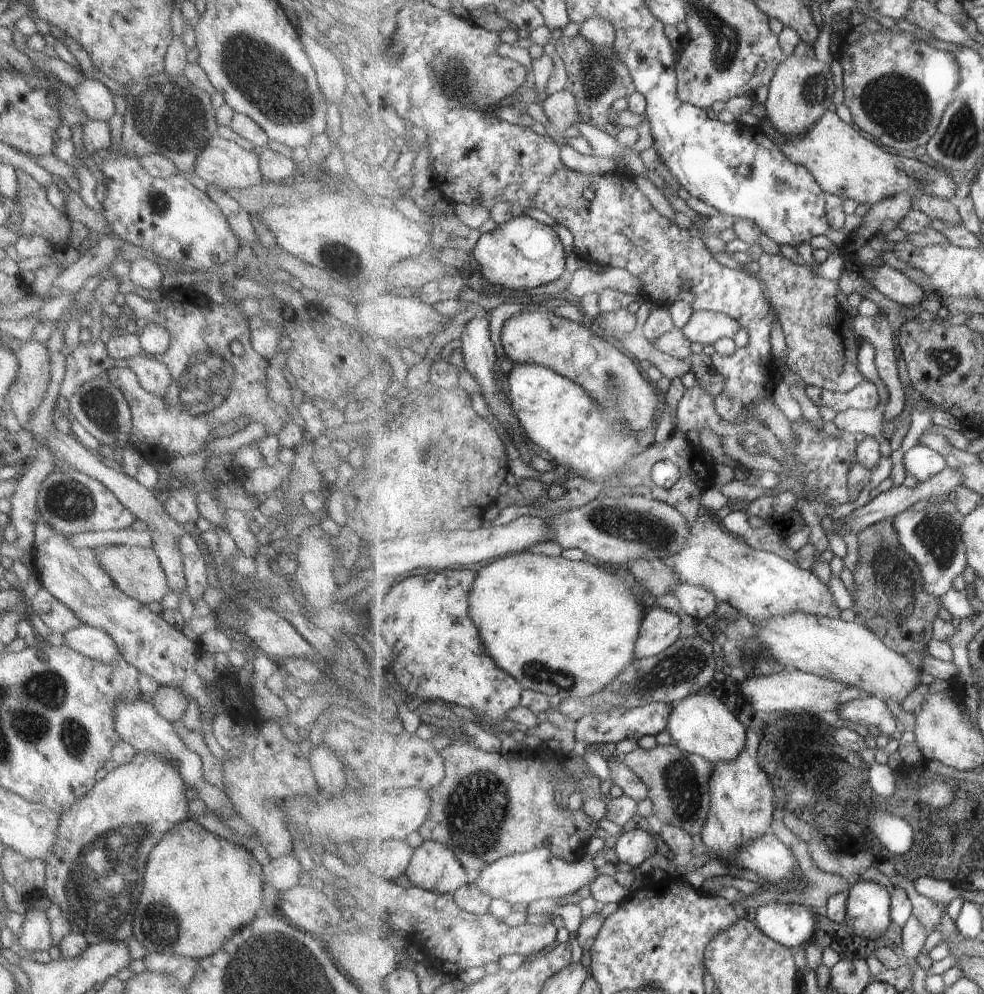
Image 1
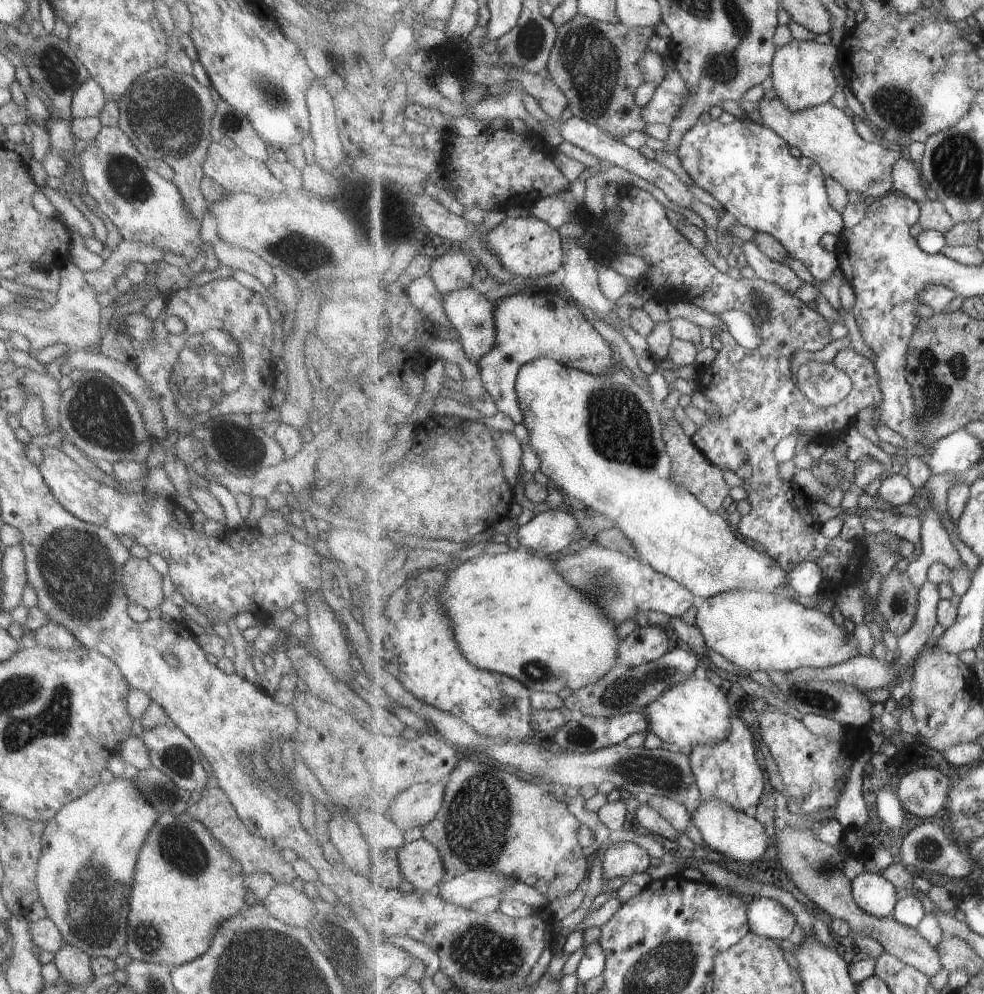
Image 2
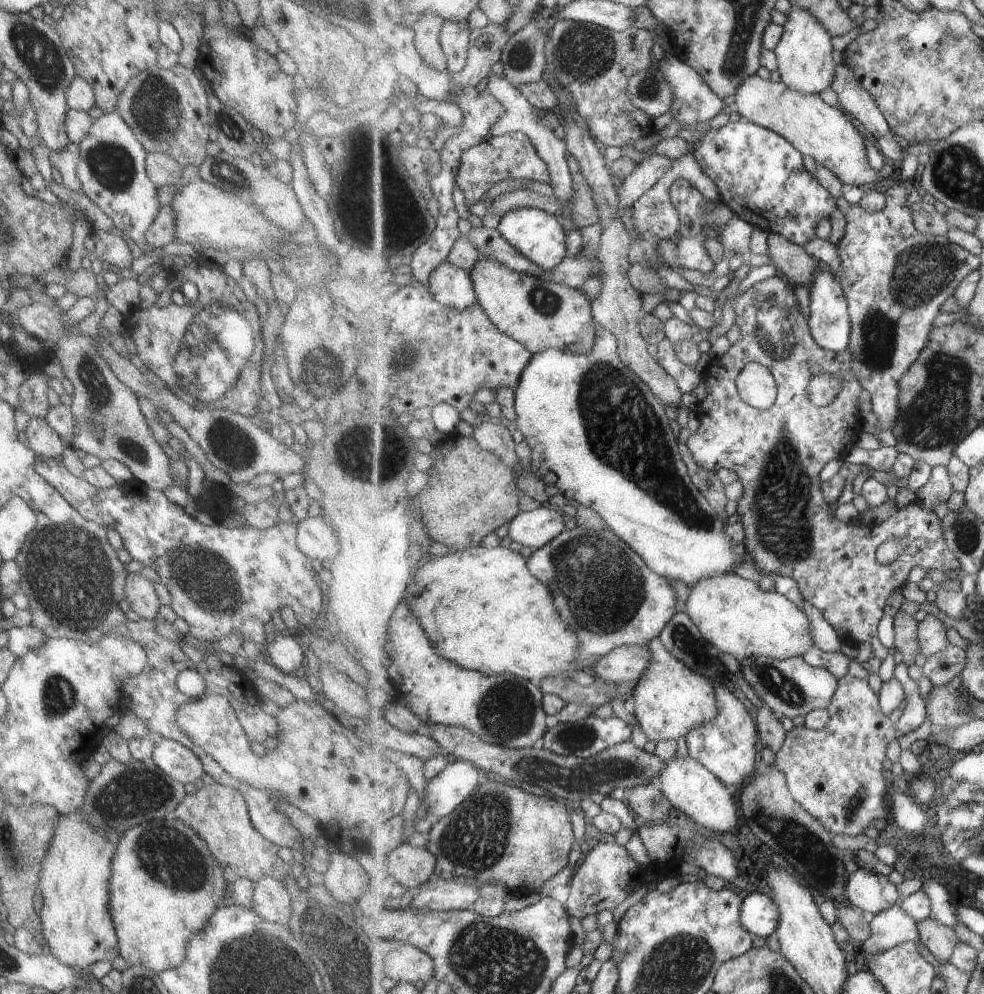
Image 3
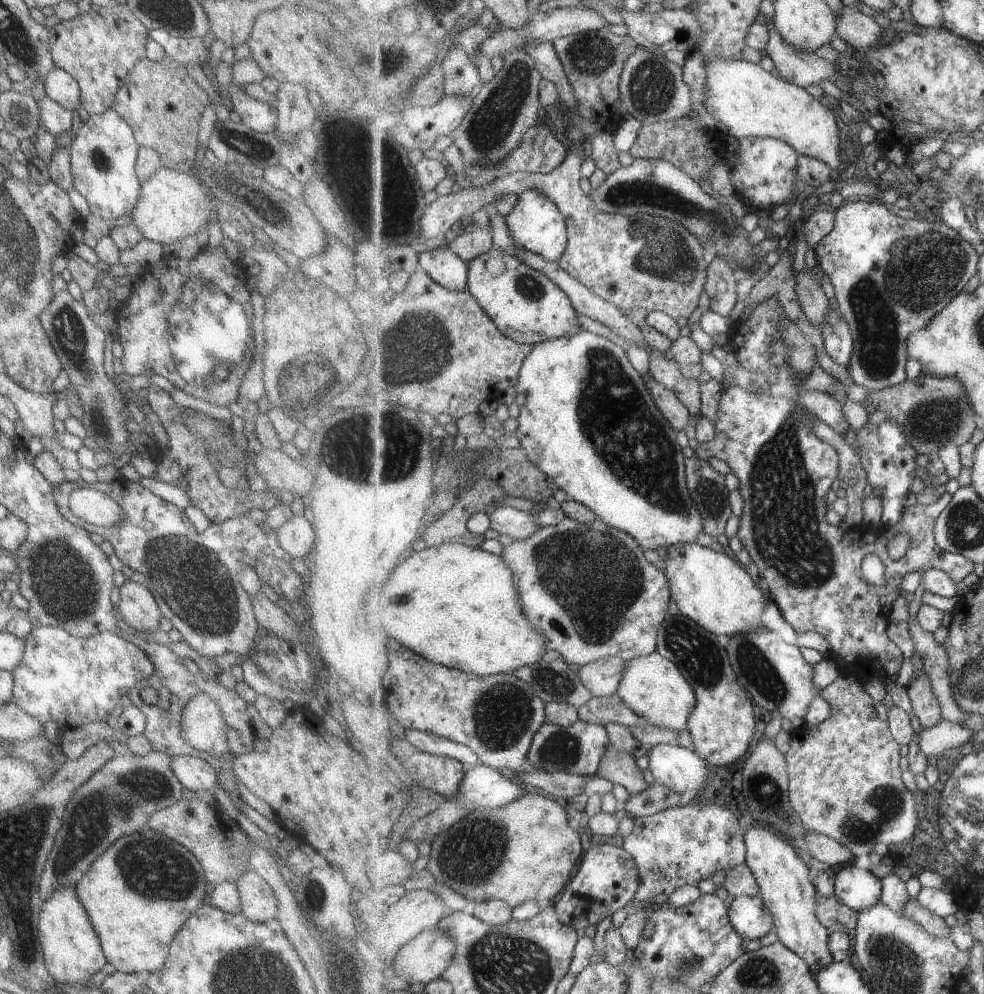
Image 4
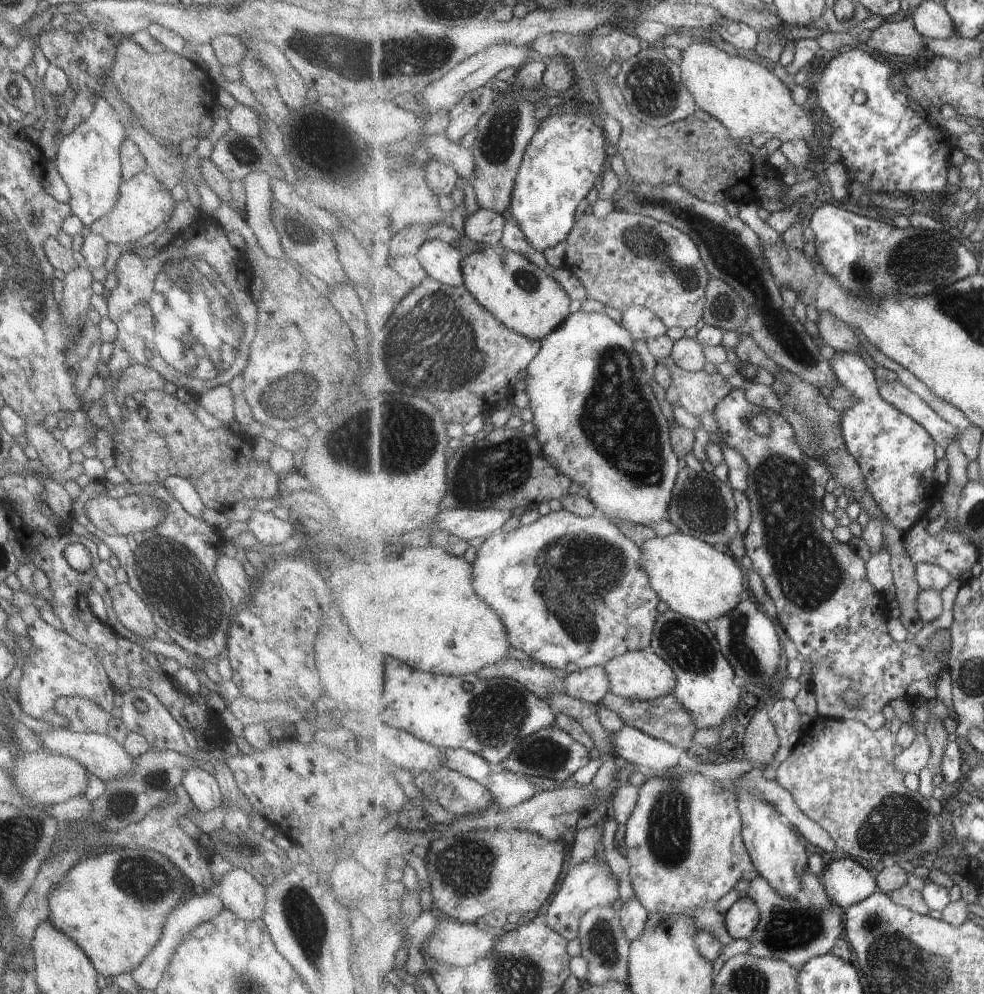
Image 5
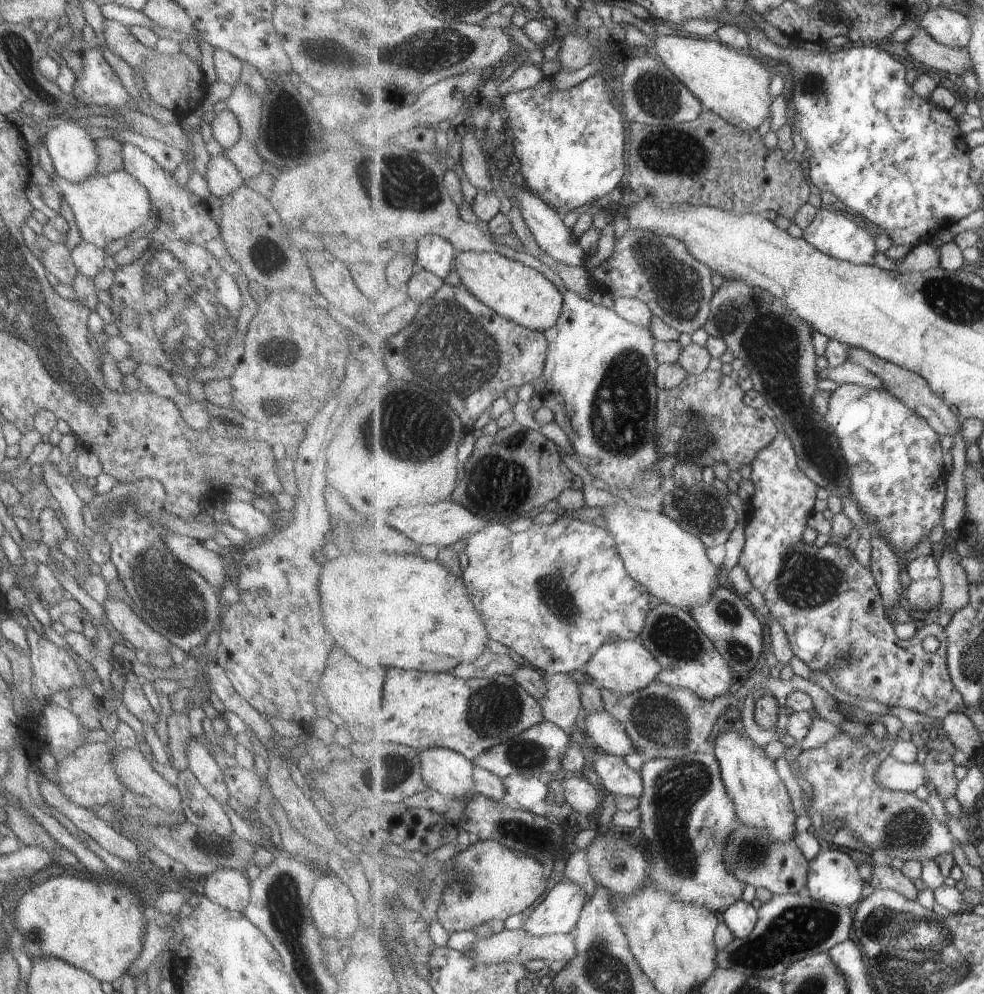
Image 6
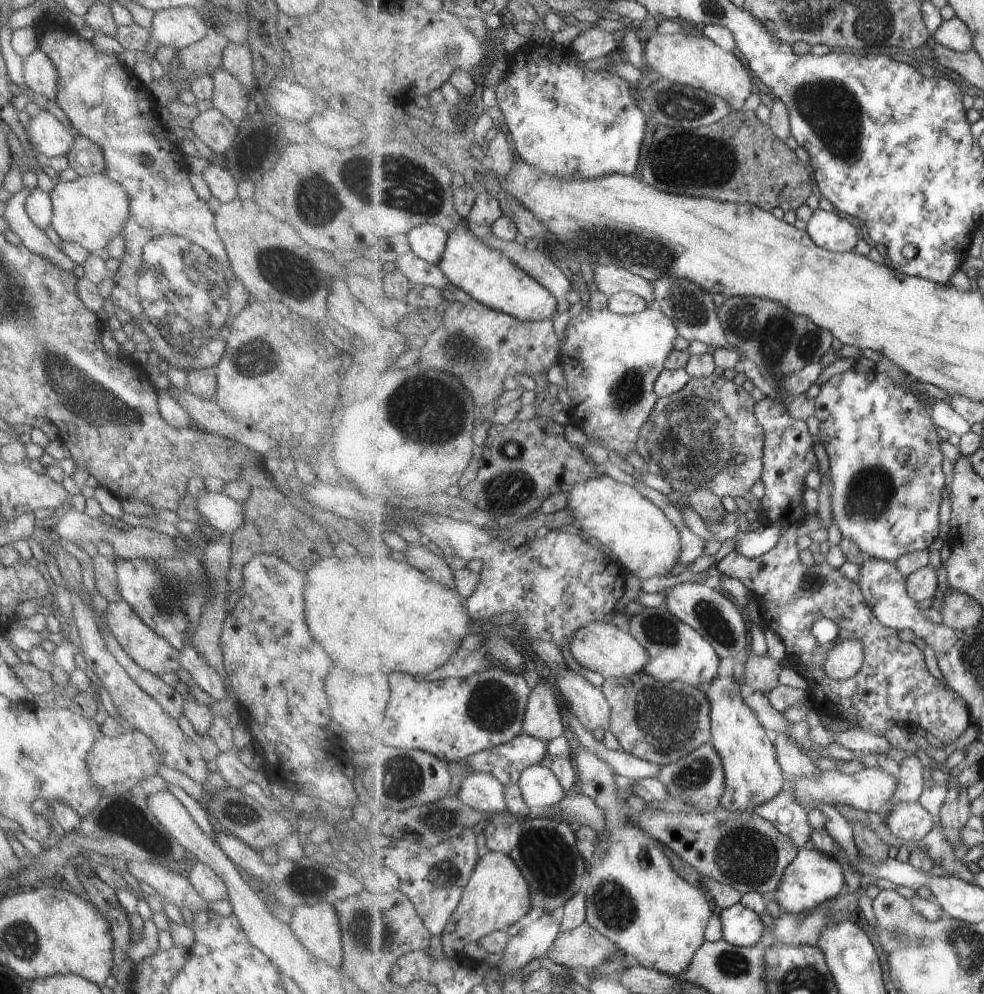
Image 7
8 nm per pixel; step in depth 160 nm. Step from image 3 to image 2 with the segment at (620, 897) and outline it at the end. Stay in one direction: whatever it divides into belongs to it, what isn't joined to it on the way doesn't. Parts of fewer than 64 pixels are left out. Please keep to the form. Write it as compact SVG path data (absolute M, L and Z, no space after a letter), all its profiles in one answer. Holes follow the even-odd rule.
M621 841L612 845L604 854L603 876L608 879L608 883L603 885L603 887L606 887L606 890L609 892L621 888L625 882L621 882L619 878L631 878L631 876L635 876L635 874L639 874L643 872L643 870L647 870L650 867L650 862L651 856L649 856L649 852L647 852L643 846L635 844L635 842Z

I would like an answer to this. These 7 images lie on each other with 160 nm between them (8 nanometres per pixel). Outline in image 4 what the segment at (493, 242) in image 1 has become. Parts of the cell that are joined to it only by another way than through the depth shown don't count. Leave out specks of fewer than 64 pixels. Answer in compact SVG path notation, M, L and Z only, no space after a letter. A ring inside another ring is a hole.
M537 190L525 191L518 205L505 217L506 228L512 239L526 251L559 263L568 249L568 222L559 207Z

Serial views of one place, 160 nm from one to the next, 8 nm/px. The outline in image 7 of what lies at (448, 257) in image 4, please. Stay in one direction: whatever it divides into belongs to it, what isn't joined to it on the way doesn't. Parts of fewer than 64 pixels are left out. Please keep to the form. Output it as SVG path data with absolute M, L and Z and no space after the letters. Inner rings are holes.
M424 224L408 236L412 251L423 260L439 265L448 241L448 233L439 225Z

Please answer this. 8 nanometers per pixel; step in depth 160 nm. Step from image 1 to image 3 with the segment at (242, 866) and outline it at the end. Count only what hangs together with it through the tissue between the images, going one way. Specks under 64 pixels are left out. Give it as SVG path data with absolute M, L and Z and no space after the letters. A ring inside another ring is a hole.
M165 818L159 819L159 824L156 820L142 822L120 836L110 864L108 881L108 909L118 955L127 966L141 965L156 973L176 967L183 960L189 937L199 933L213 911L226 903L229 884L208 851L206 842L184 822Z

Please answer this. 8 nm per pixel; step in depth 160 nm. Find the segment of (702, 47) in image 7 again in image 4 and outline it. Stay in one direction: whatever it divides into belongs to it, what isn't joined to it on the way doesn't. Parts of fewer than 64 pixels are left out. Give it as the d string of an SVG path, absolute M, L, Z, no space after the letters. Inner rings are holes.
M715 57L701 66L706 71L707 112L727 125L729 135L785 139L798 154L816 158L832 170L841 166L841 136L835 110L823 106L797 83L773 76L760 65Z

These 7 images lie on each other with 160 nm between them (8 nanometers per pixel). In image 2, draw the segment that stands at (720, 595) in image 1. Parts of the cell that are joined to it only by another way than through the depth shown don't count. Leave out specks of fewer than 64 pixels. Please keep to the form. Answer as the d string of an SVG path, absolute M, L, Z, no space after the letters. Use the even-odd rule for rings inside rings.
M549 357L522 366L516 391L531 448L543 462L541 470L569 496L581 500L587 506L587 512L596 518L607 518L621 529L635 545L644 563L689 587L698 599L731 591L761 591L785 597L791 586L790 572L767 551L756 550L753 544L741 540L719 512L711 512L689 490L674 483L674 468L667 454L663 421L659 416L661 407L654 404L651 395L639 385L623 366L616 366L609 377L596 377Z

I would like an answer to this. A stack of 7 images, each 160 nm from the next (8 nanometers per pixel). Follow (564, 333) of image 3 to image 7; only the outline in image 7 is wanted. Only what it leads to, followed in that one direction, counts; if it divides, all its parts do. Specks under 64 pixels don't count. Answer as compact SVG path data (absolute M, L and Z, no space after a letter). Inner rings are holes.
M466 220L449 231L439 266L450 280L450 284L461 288L471 298L493 310L522 321L544 321L555 318L560 312L560 302L545 285L512 259L479 240L467 229Z

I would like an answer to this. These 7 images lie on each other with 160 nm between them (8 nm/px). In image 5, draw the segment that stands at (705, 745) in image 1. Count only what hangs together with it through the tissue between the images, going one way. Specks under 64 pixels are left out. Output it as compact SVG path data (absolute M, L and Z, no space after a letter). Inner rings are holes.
M649 649L645 651L629 651L620 657L615 657L606 665L613 694L627 697L633 700L650 701L675 694L678 685L676 672L661 655Z

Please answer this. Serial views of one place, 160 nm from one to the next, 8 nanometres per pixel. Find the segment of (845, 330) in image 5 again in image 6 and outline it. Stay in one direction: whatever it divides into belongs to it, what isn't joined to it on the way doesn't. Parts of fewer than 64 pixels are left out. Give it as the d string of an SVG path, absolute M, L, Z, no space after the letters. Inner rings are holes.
M848 347L848 358L845 361L850 363L855 363L859 366L864 366L867 370L877 374L881 382L885 385L885 390L889 391L891 394L896 395L909 407L912 407L918 415L927 419L929 426L936 430L941 438L948 434L950 436L957 436L959 432L962 432L961 418L959 418L959 413L955 414L951 408L949 408L949 403L942 397L939 396L921 375L916 372L911 372L902 366L896 365L895 363L883 360L879 358L876 354L870 353L867 349L859 347Z

